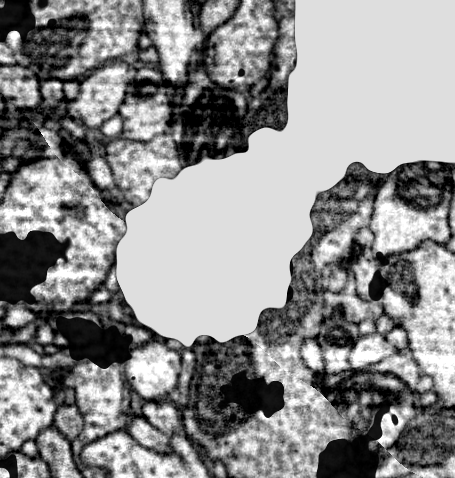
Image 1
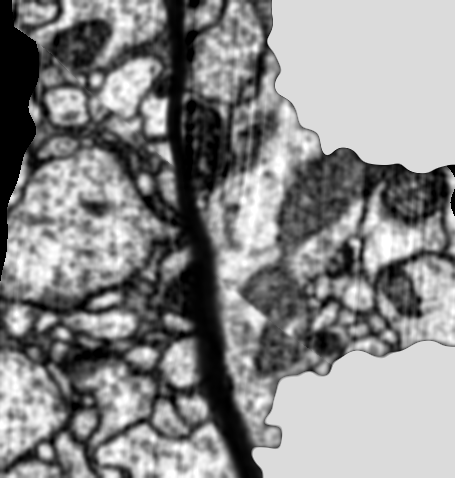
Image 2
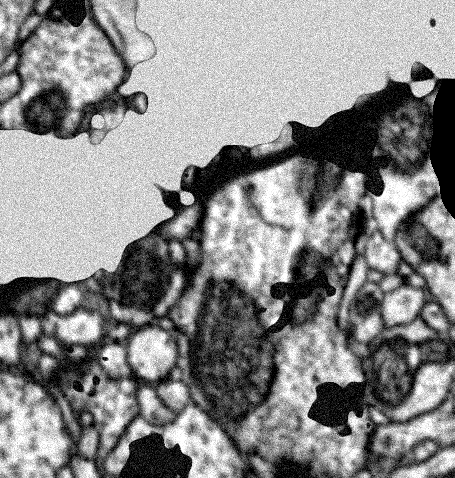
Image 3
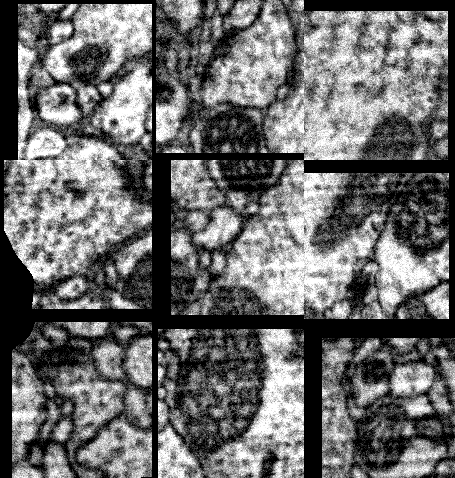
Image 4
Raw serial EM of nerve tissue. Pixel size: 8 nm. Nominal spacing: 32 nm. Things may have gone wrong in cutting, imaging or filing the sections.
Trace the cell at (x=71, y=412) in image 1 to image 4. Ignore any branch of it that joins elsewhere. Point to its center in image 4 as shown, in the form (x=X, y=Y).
(x=63, y=431)

